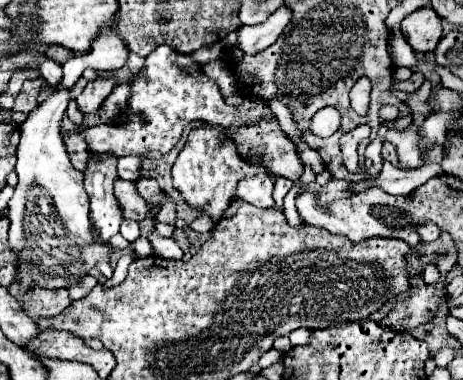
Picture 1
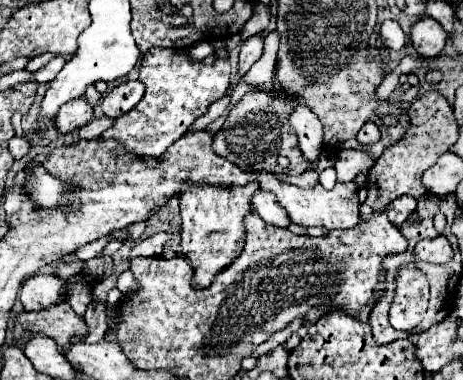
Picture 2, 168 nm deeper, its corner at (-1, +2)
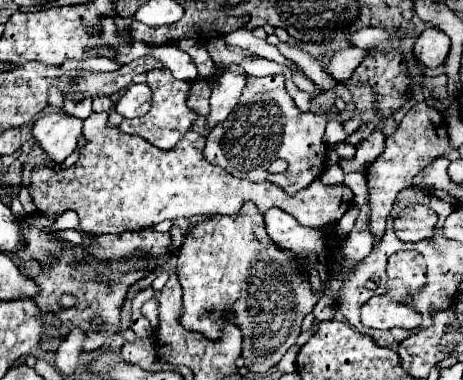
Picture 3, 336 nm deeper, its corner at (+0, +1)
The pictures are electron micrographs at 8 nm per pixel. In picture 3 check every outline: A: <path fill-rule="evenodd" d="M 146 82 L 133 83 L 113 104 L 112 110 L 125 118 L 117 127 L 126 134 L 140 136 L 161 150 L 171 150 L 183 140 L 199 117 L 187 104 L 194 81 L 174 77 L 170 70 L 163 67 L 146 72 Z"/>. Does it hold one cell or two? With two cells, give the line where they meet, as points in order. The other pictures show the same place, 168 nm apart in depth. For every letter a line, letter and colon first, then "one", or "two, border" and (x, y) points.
A: two, border (147, 82), (151, 93), (151, 103), (146, 113), (125, 119)

